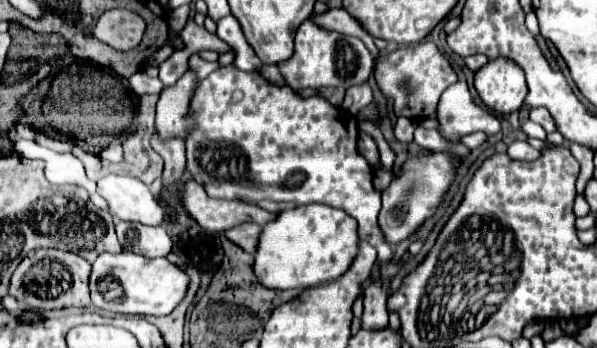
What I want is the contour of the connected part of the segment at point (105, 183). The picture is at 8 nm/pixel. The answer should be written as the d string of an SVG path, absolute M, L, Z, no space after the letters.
M106 175L98 181L98 193L108 201L110 211L122 221L162 225L164 211L148 185L130 175Z

